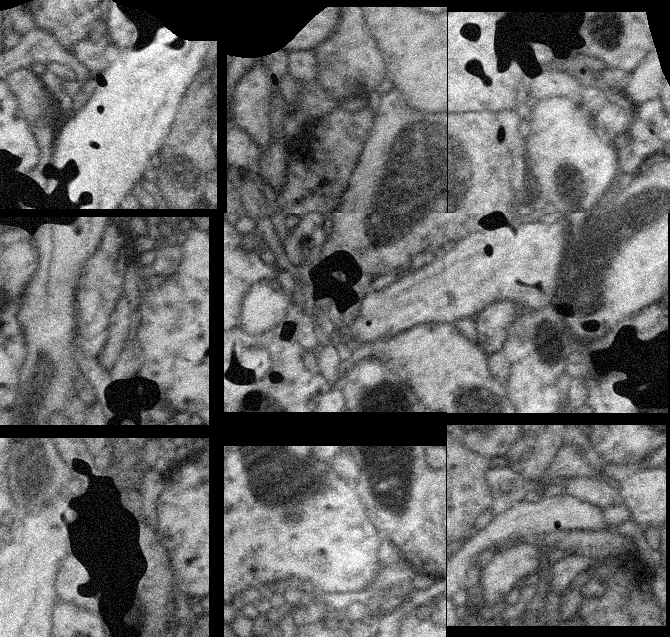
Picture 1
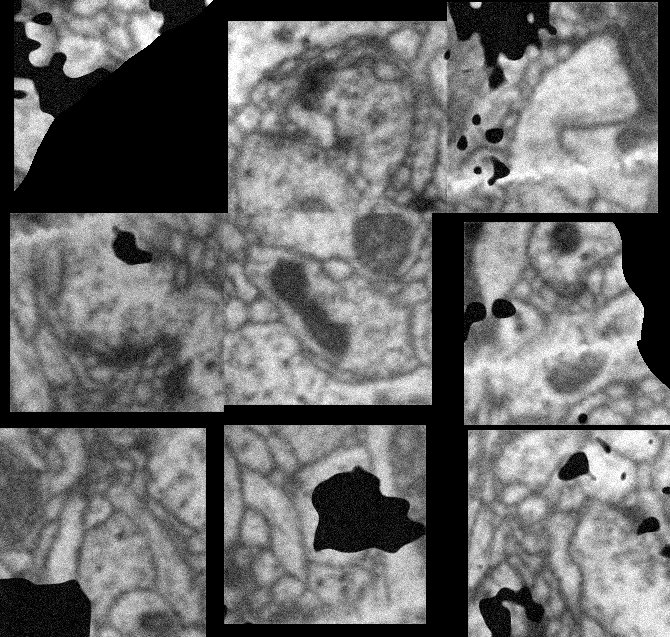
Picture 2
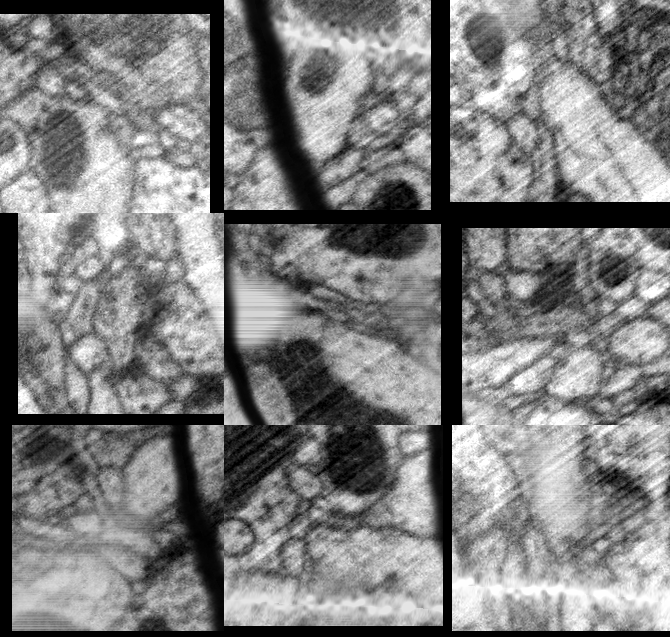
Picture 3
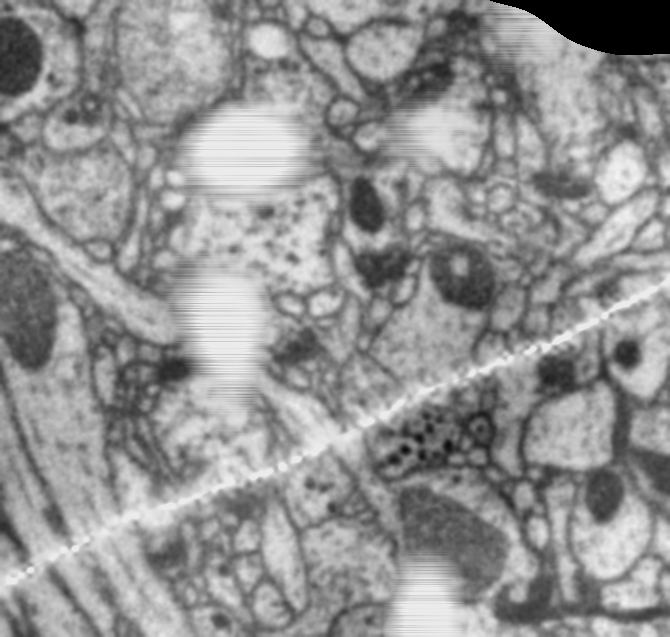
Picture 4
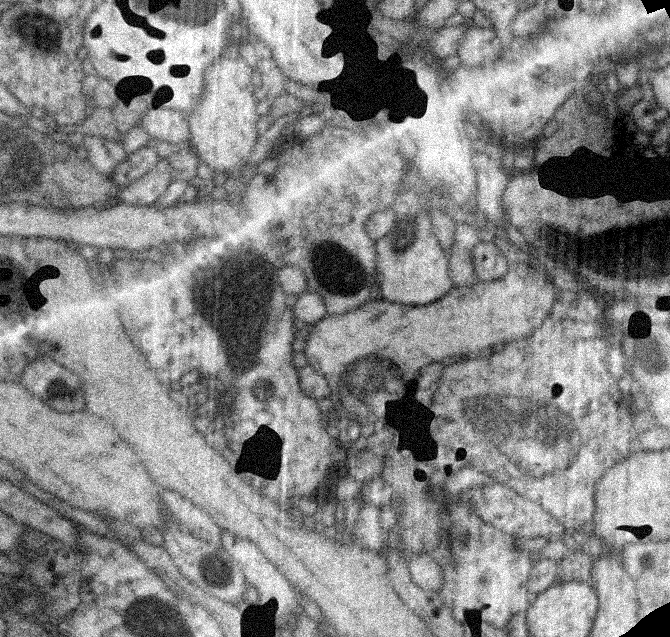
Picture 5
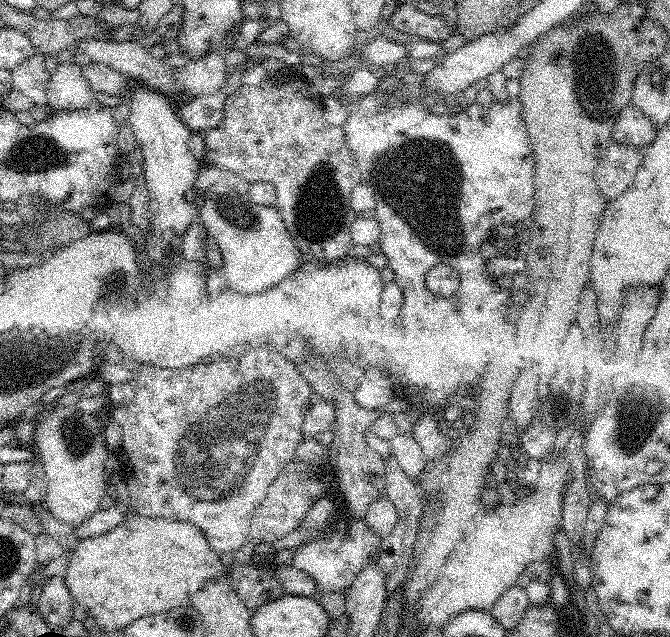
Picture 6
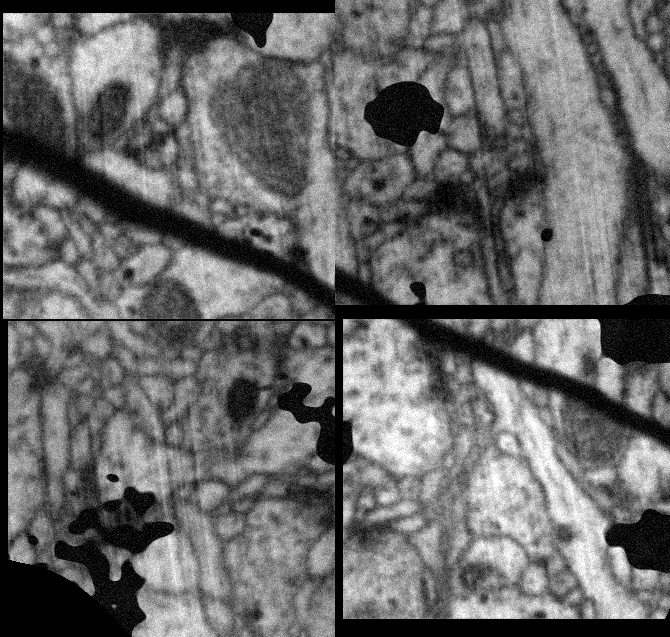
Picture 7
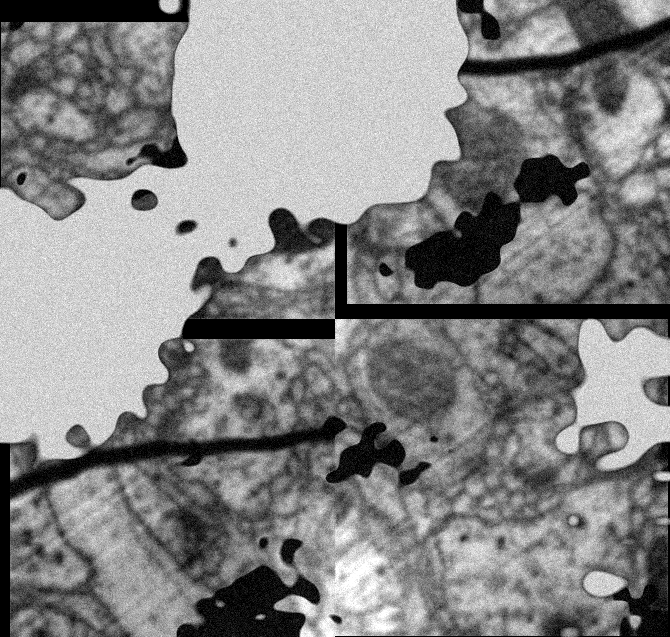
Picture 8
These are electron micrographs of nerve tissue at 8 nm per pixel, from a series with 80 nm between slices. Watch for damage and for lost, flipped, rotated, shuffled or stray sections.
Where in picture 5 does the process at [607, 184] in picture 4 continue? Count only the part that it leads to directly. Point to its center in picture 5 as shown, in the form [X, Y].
[481, 45]

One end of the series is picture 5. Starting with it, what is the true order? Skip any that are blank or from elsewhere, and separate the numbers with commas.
5, 6, 3, 1, 8, 2, 7, 4

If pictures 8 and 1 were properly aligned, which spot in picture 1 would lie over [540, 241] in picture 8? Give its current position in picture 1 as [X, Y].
[452, 78]

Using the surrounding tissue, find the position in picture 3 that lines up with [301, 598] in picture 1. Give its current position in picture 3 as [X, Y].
[32, 546]

